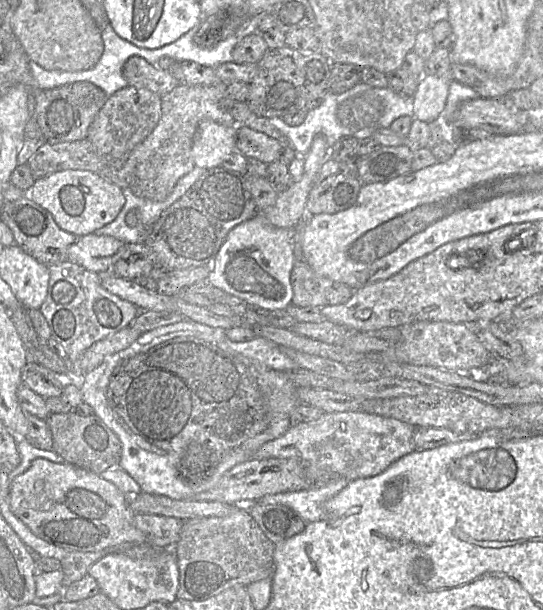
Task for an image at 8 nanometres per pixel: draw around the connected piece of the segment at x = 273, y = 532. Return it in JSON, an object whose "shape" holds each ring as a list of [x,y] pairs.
{"shape":[[[256,501],[249,510],[262,532],[274,544],[283,542],[305,529],[304,520],[286,505]]]}

